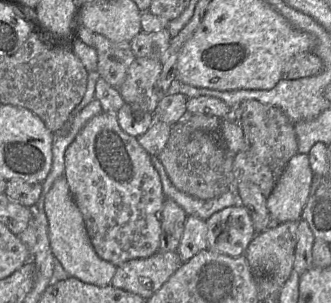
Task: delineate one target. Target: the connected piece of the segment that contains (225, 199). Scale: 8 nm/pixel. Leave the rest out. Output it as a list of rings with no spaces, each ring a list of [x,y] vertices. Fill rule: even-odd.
[[[151,155],[150,159],[160,176],[165,196],[180,205],[187,215],[207,221],[214,213],[226,207],[240,204],[237,194],[233,191],[225,192],[218,197],[207,200],[183,193],[174,186],[159,158]]]

